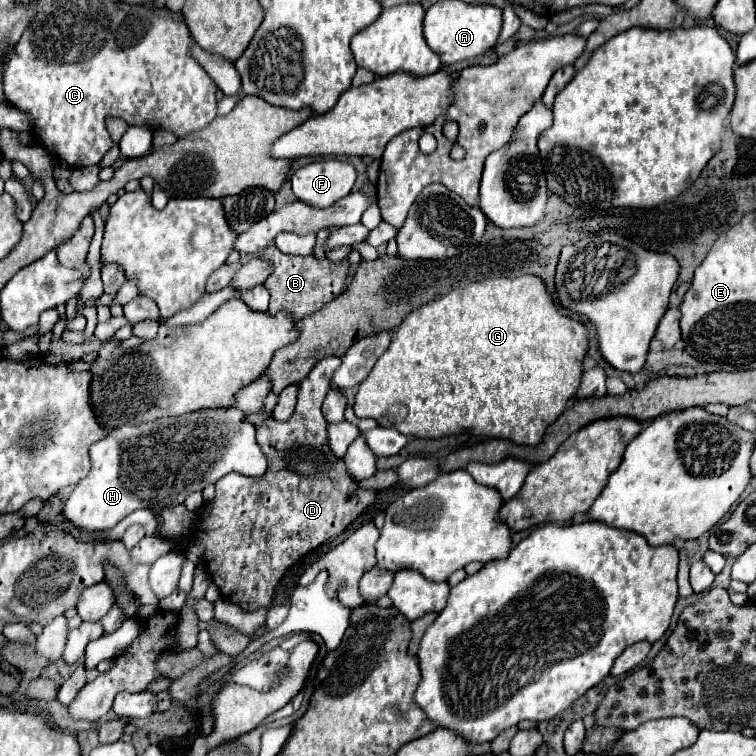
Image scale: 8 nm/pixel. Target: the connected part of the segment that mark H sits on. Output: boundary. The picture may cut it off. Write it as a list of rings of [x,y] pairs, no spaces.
[[[214,408],[112,430],[90,448],[90,472],[64,500],[62,516],[88,532],[108,530],[138,508],[162,510],[182,504],[186,496],[230,472],[264,476],[266,456],[256,442],[254,426],[242,422],[242,416],[244,412],[234,408]]]

